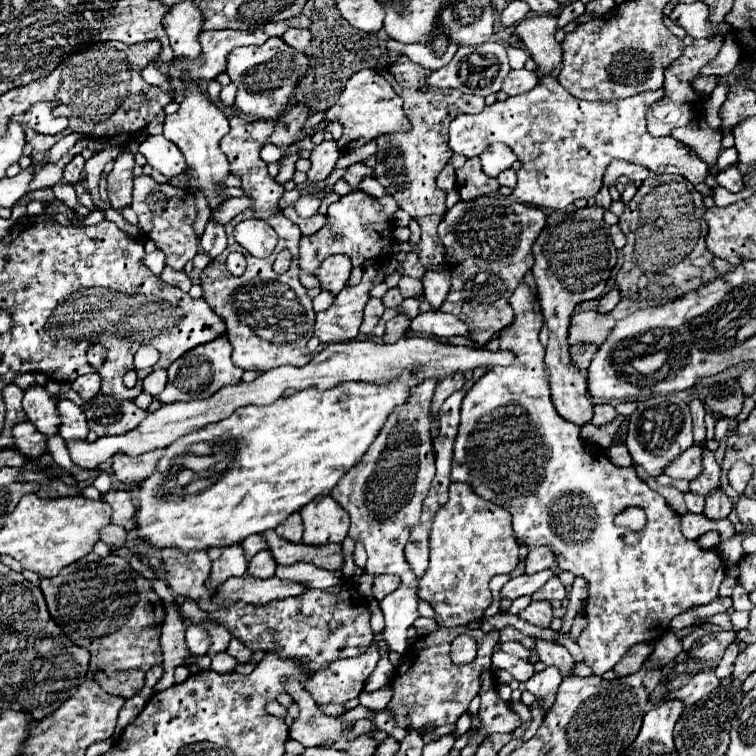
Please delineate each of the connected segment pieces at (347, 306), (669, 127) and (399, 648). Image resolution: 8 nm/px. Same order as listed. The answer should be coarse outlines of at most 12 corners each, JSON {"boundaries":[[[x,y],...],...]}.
{"boundaries":[[[380,264],[344,286],[316,314],[322,344],[358,336],[370,290],[384,280]],[[722,36],[692,40],[648,110],[648,132],[670,136],[700,118],[692,82],[716,58]],[[400,586],[388,594],[384,642],[388,650],[404,652],[406,628],[418,618],[414,588]]]}

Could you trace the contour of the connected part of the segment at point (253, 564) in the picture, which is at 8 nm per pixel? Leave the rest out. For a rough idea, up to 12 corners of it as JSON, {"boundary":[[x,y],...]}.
{"boundary":[[268,550],[258,552],[248,564],[254,578],[272,578],[276,562]]}

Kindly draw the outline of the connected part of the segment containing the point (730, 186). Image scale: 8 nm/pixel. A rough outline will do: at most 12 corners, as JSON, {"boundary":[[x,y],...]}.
{"boundary":[[736,166],[716,174],[716,182],[730,192],[744,188],[744,178]]}

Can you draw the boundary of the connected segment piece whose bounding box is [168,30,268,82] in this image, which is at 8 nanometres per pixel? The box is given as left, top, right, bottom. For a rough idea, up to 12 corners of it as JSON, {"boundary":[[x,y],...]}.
{"boundary":[[204,30],[196,60],[174,58],[168,76],[214,80],[232,50],[264,44],[262,30]]}

